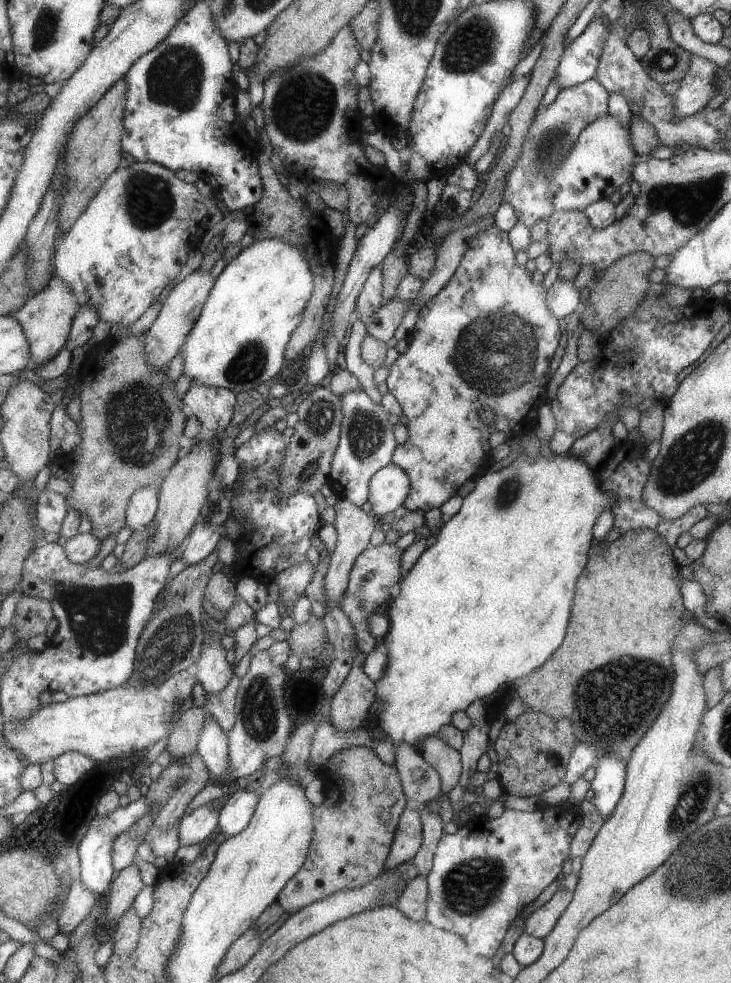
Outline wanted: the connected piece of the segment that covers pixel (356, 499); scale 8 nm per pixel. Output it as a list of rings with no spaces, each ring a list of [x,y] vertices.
[[[363,390],[343,394],[340,436],[328,473],[327,483],[338,499],[353,506],[361,506],[368,496],[368,482],[380,469],[390,464],[395,442],[391,436],[388,412],[379,403],[373,403]]]

